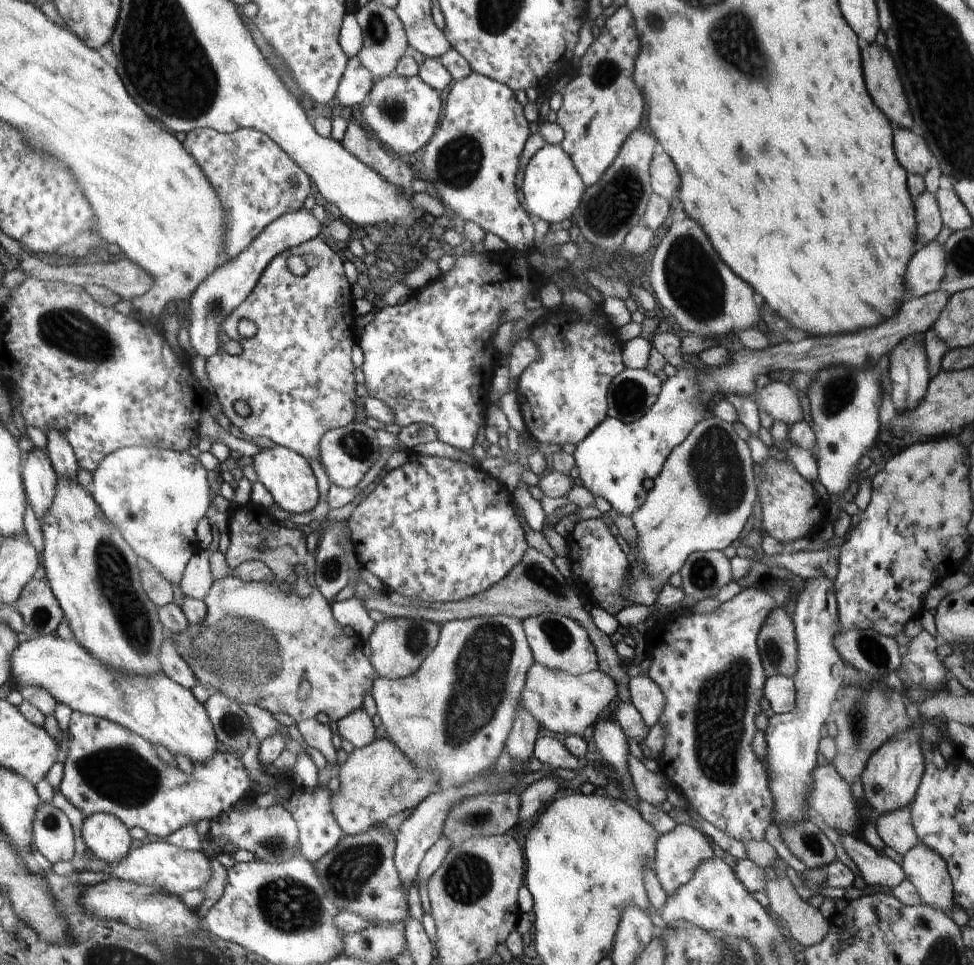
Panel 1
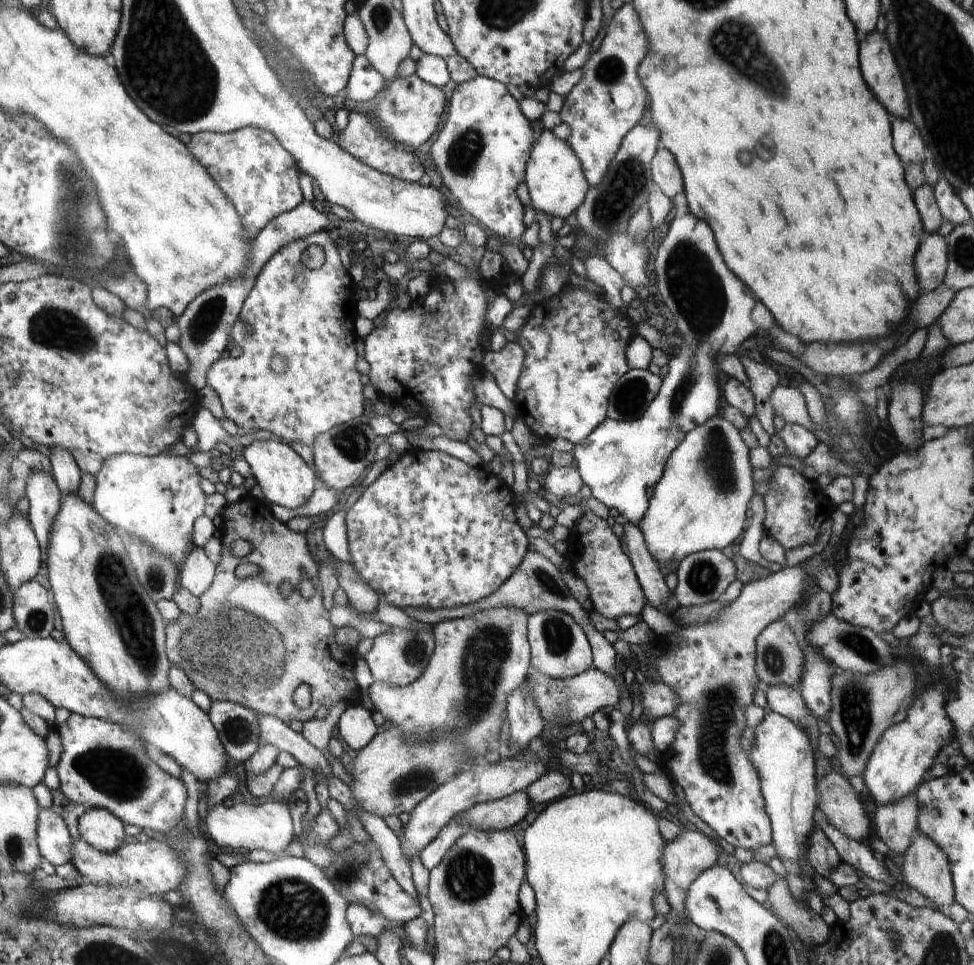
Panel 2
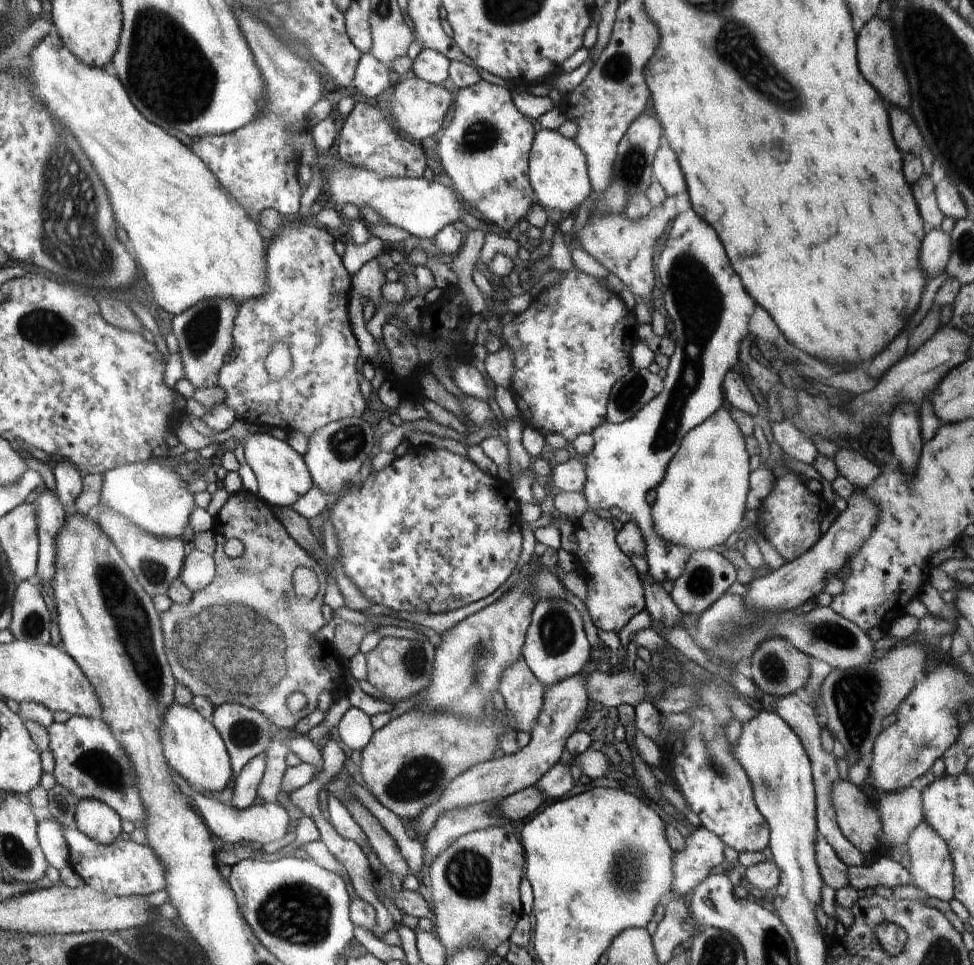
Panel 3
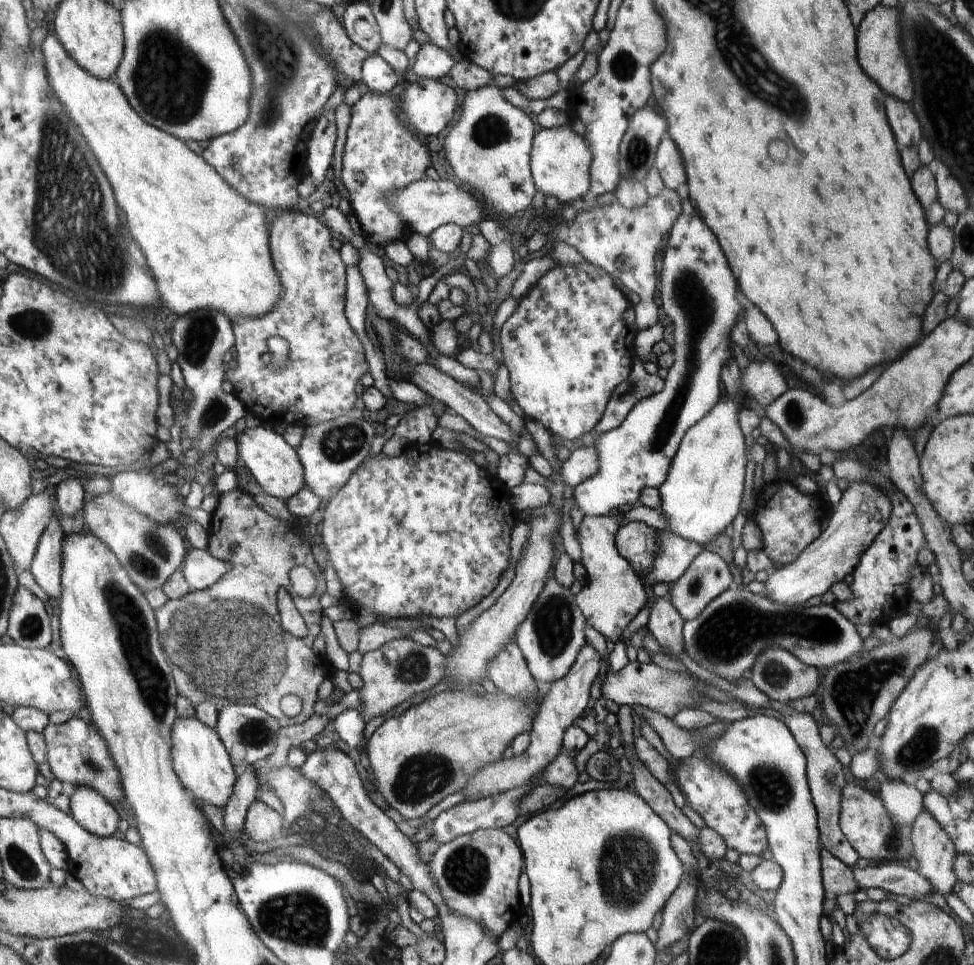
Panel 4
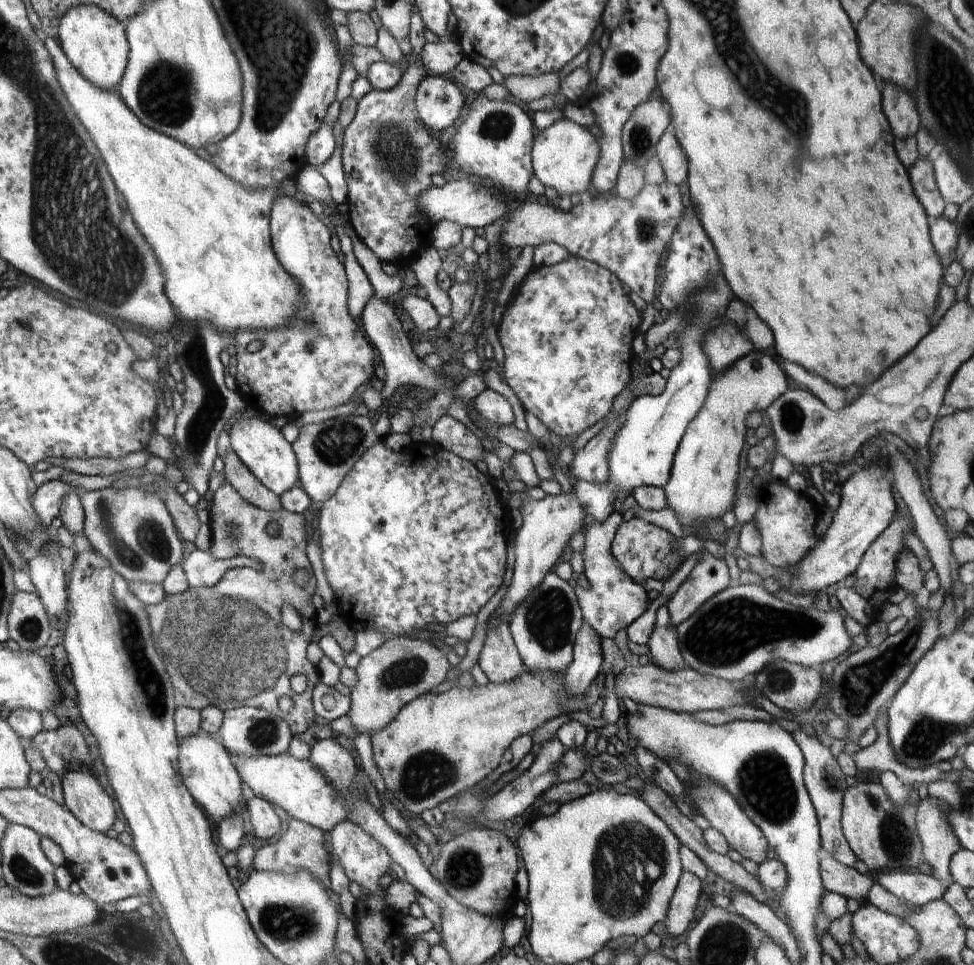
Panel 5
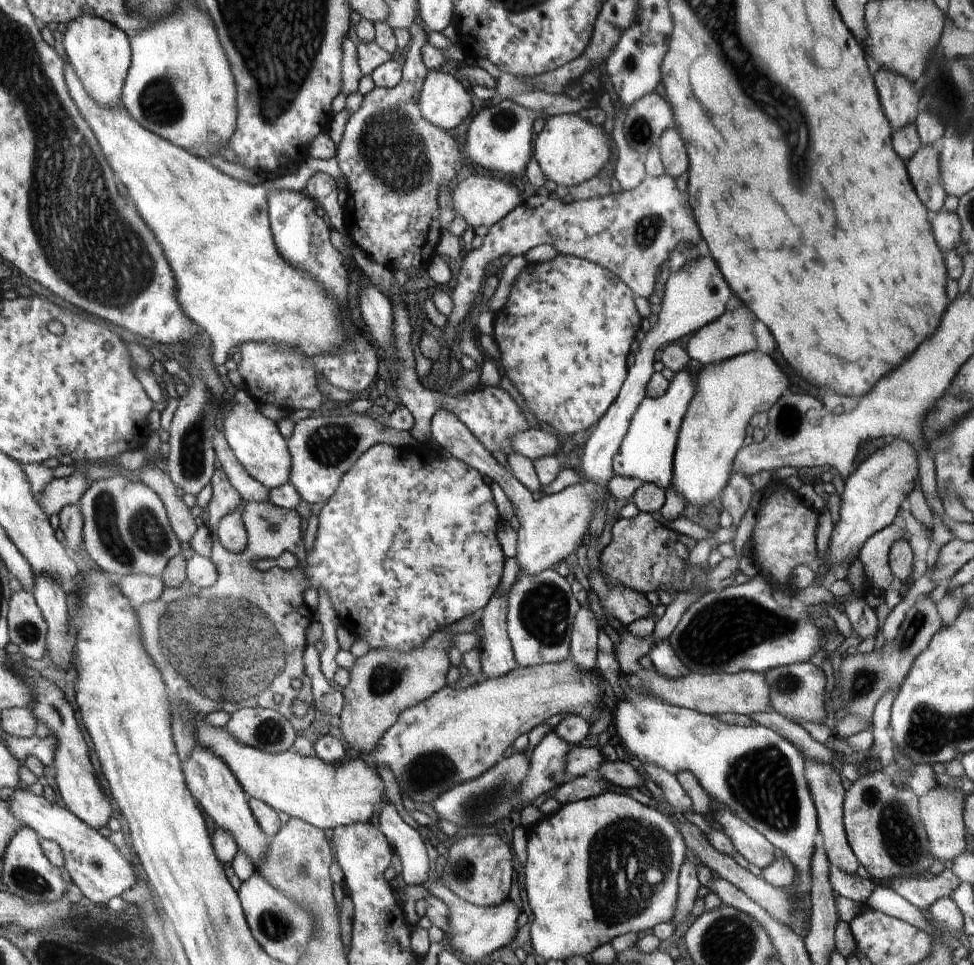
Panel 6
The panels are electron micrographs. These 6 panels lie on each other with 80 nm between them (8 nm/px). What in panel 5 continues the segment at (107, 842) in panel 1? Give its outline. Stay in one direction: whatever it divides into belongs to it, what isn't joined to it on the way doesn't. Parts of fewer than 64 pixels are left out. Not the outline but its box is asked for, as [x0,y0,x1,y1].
[61,764,116,835]

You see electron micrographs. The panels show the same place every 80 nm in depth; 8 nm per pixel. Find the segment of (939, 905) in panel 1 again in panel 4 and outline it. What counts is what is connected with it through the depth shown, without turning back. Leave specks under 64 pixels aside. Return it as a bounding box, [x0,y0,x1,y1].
[910,809,957,897]

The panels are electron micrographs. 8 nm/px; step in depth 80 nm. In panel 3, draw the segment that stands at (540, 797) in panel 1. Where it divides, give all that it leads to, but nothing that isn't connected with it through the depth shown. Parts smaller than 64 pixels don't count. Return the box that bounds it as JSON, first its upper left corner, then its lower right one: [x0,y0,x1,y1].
[536,758,575,799]

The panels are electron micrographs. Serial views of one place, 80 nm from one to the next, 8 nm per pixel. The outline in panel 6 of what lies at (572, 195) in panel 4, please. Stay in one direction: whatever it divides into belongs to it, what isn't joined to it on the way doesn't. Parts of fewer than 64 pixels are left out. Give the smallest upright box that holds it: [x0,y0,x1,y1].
[534,114,612,188]

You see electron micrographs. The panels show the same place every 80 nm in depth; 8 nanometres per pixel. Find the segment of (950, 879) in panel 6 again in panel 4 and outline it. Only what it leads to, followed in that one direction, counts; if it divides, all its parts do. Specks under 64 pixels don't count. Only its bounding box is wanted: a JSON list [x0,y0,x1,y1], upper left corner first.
[851,861,934,901]

